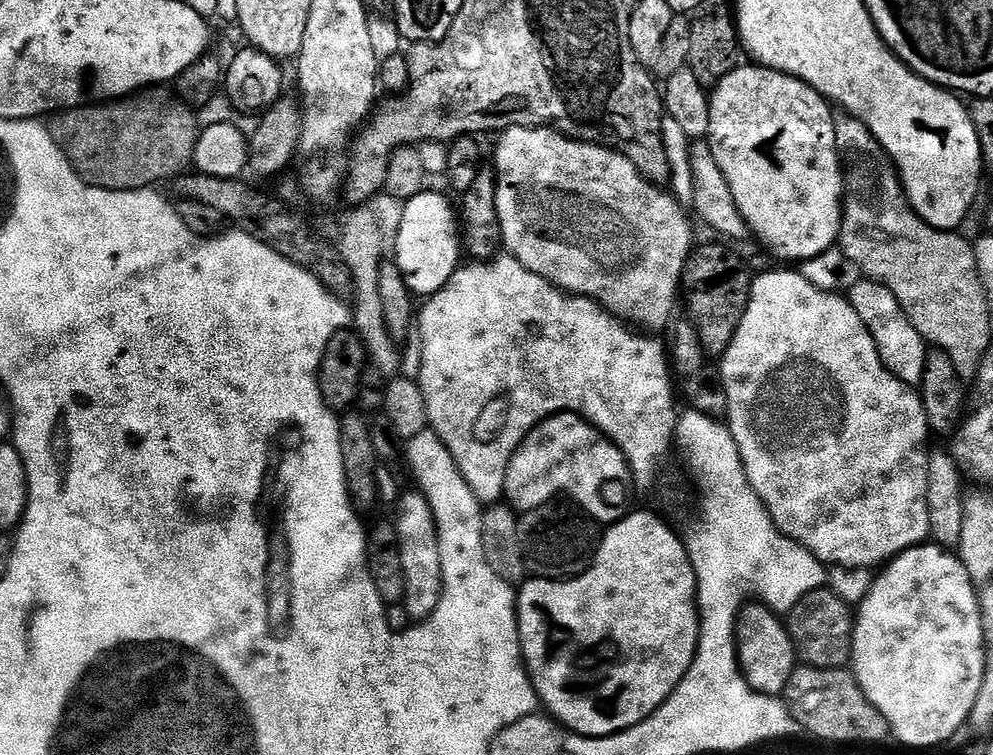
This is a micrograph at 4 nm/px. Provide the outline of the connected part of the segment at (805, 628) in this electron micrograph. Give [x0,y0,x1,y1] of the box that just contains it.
[790,588,855,671]

